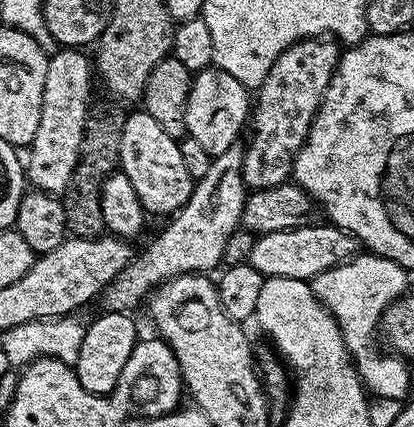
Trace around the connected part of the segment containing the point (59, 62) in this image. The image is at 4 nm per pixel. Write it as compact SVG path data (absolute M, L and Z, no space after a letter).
M58 47L49 56L47 82L43 82L43 114L39 114L39 130L35 130L35 138L27 148L27 180L38 192L64 193L77 165L93 84L95 88L95 68L84 54L80 47Z

